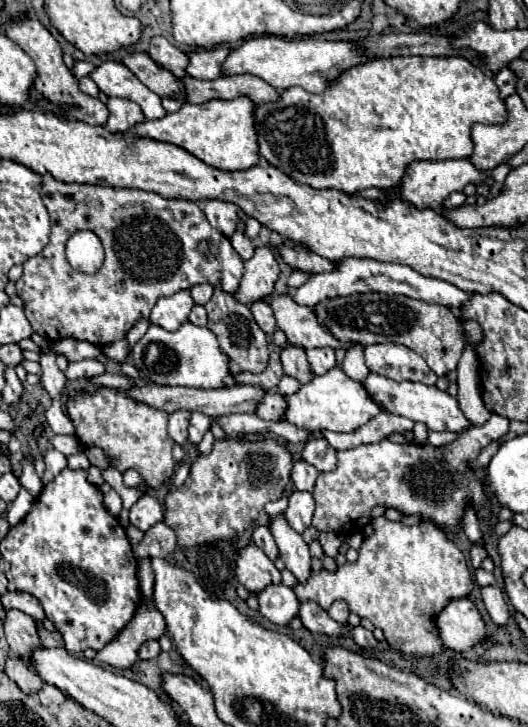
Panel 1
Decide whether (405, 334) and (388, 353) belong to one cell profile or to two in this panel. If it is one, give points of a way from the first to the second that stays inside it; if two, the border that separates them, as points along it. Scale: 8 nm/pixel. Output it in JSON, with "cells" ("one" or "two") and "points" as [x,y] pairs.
{"cells":"two","points":[[364,347],[387,342],[407,346],[413,352],[418,352],[438,377]]}

